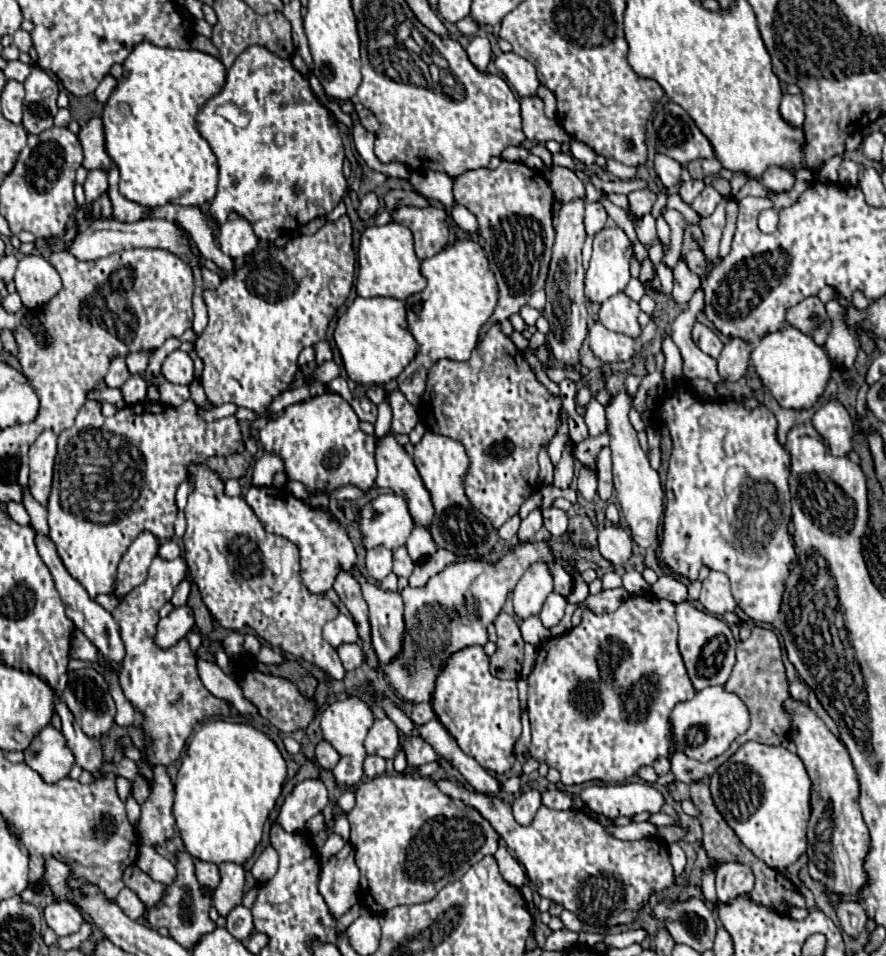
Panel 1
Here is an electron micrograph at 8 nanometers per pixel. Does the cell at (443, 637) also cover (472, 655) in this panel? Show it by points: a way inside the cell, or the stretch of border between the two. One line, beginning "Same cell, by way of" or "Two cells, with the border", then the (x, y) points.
Two cells, with the border (430, 702), (437, 676), (441, 673), (441, 668), (447, 663), (451, 654), (458, 652), (460, 649), (467, 648), (467, 646), (483, 646)

